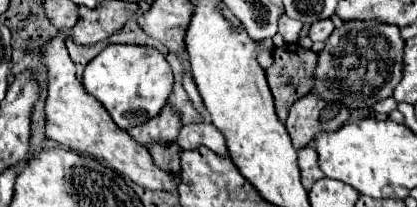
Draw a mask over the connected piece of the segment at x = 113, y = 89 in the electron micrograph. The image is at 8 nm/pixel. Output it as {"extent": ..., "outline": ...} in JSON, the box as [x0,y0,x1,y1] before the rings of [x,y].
{"extent":[83,45,173,130],"outline":[[[111,45],[85,67],[83,87],[103,103],[118,127],[128,130],[159,115],[163,103],[167,103],[171,95],[173,73],[165,55],[153,47]]]}

